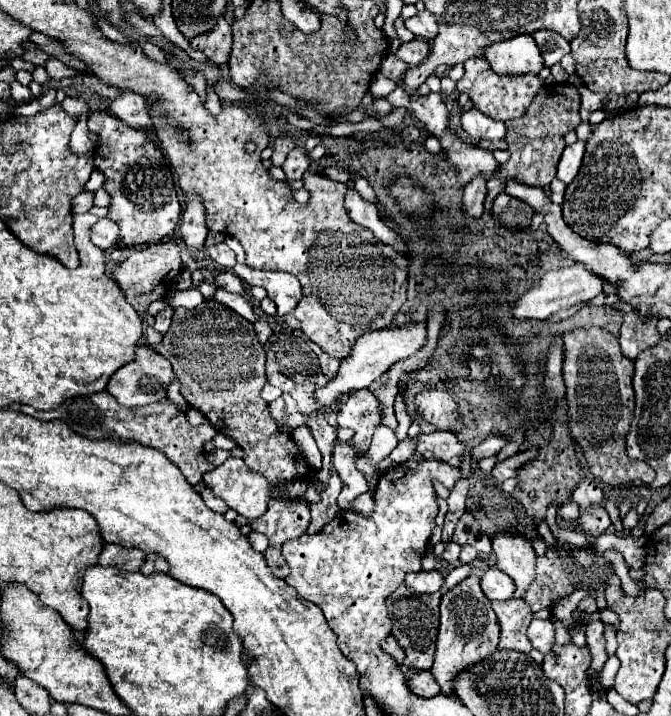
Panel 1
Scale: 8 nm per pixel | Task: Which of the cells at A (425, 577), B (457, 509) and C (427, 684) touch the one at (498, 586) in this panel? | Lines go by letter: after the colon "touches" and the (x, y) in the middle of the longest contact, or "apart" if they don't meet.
A: apart
B: apart
C: apart

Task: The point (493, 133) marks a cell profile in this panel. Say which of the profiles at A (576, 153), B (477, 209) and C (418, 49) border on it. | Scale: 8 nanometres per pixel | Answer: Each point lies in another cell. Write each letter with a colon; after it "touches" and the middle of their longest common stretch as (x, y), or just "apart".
A: apart
B: apart
C: apart

